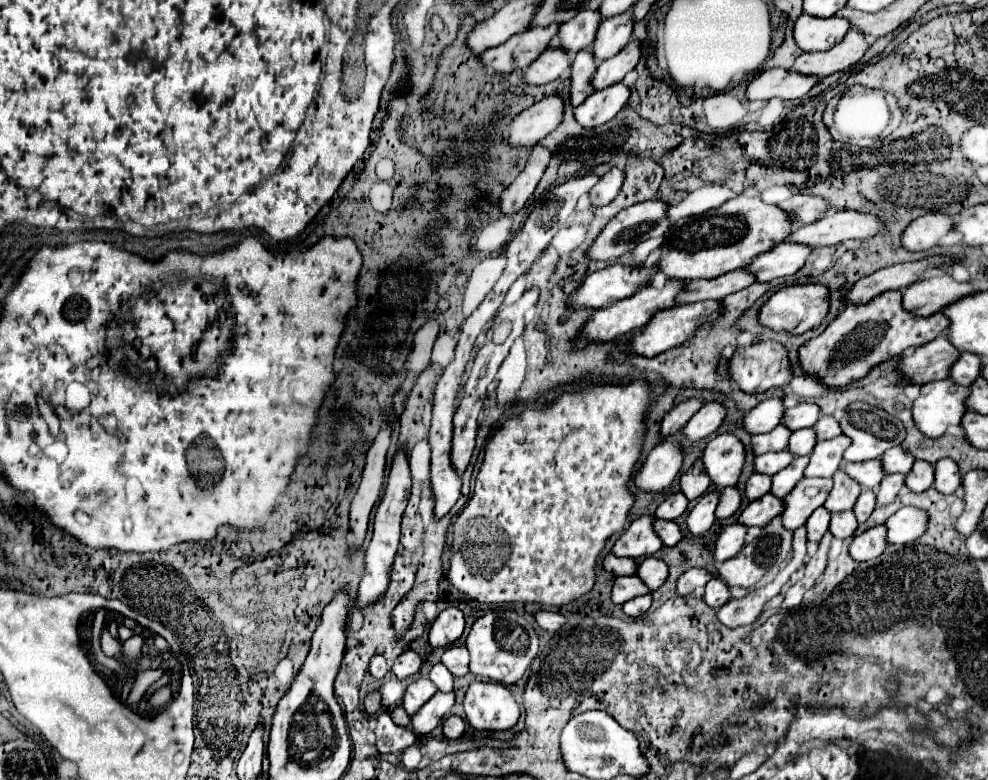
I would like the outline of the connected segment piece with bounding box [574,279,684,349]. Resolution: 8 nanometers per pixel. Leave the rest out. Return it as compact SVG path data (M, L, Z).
M668 279L664 283L662 289L656 289L656 287L644 287L640 291L636 291L632 297L628 299L622 299L622 301L616 301L612 303L610 307L604 307L604 309L598 309L596 315L584 325L582 329L582 335L576 339L576 347L582 349L586 347L588 343L594 343L594 341L612 341L616 337L622 337L622 335L628 335L630 331L638 329L638 327L644 327L658 311L662 309L668 309L676 303L676 295L684 291L684 281L672 281Z

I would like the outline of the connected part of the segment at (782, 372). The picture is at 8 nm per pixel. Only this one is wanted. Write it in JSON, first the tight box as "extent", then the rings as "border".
{"extent":[720,341,794,393],"border":[[[760,341],[760,343],[748,345],[748,347],[738,347],[734,357],[722,361],[720,373],[734,379],[738,383],[738,387],[746,393],[764,393],[772,387],[788,385],[790,379],[794,377],[790,359],[788,359],[788,349],[778,341]]]}

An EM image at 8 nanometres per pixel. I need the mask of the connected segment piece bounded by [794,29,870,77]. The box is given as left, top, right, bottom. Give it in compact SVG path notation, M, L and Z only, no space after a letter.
M850 29L850 33L832 49L822 53L802 53L796 63L794 71L804 75L816 75L816 77L828 77L836 71L846 71L854 67L864 53L868 51L870 43L864 33Z

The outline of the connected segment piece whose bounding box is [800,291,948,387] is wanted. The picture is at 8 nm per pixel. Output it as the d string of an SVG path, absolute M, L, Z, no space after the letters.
M884 291L866 305L848 305L822 335L800 349L800 363L806 373L818 375L826 385L844 387L854 379L862 379L874 365L894 355L902 355L904 349L934 341L944 333L944 329L948 329L948 317L944 317L944 313L916 317L900 305L900 291Z

